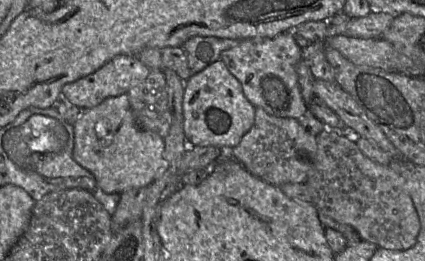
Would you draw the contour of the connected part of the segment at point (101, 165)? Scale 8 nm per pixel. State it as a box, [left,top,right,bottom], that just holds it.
[73,93,168,193]

